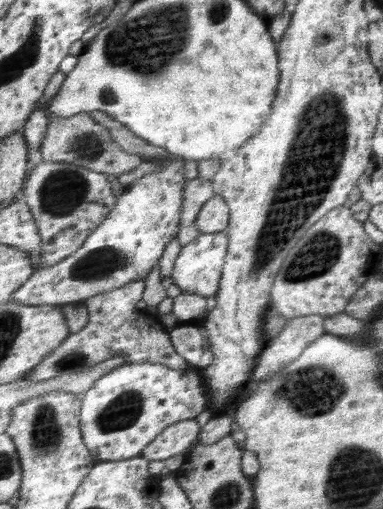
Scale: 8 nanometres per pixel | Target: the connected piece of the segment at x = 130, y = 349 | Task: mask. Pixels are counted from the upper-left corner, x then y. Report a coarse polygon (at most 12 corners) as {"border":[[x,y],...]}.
{"border":[[144,280],[83,301],[86,327],[30,370],[44,381],[109,357],[192,366],[136,303]]}

